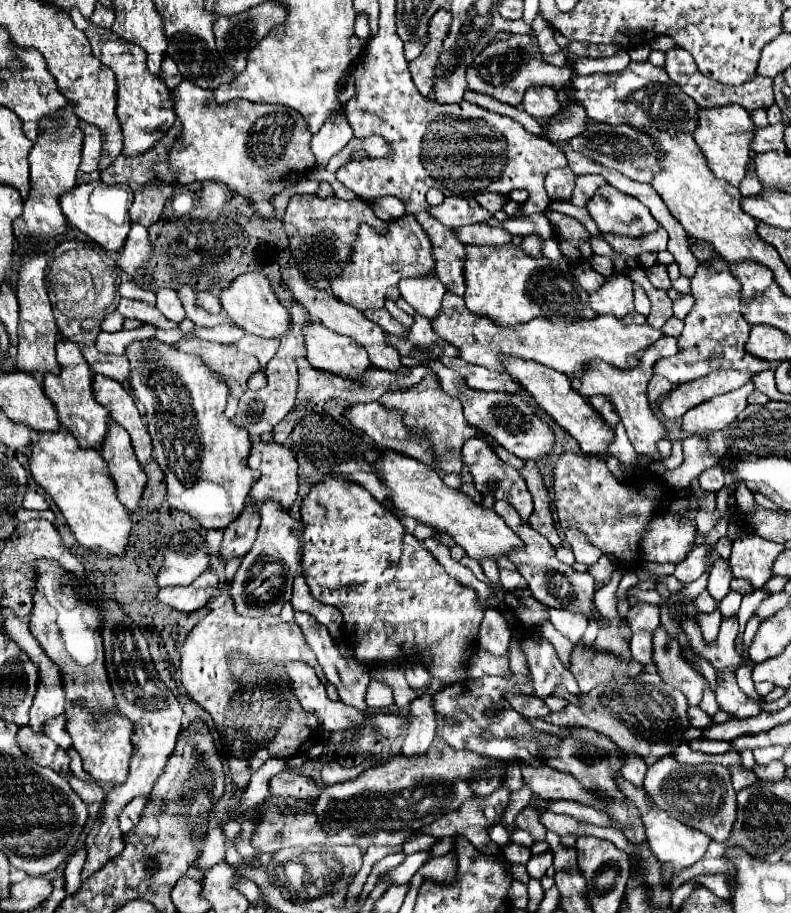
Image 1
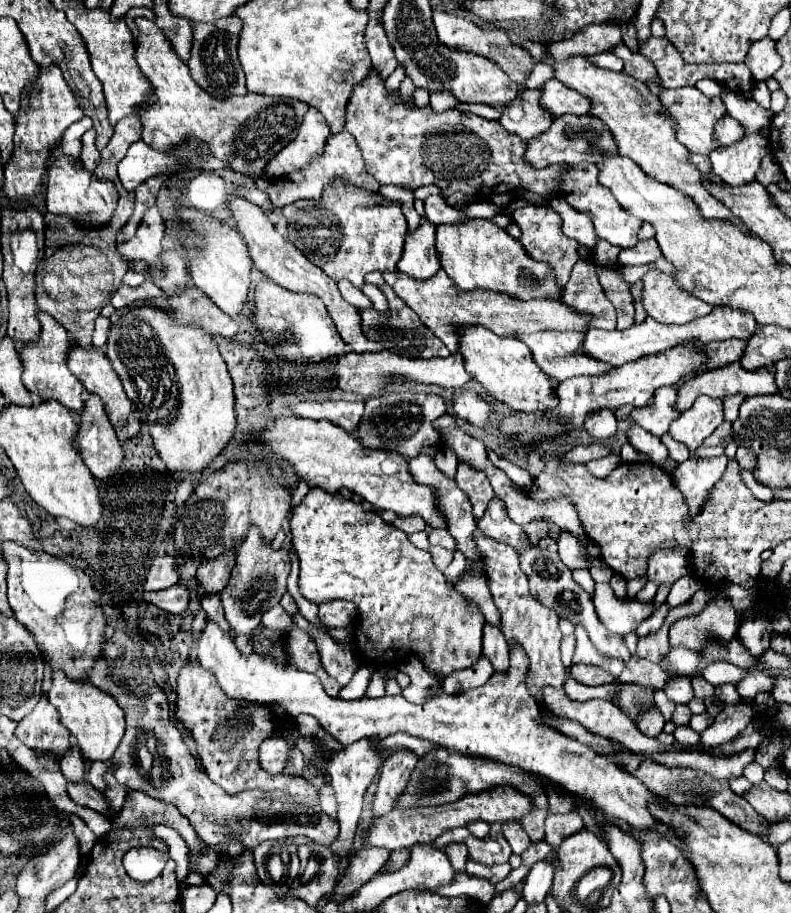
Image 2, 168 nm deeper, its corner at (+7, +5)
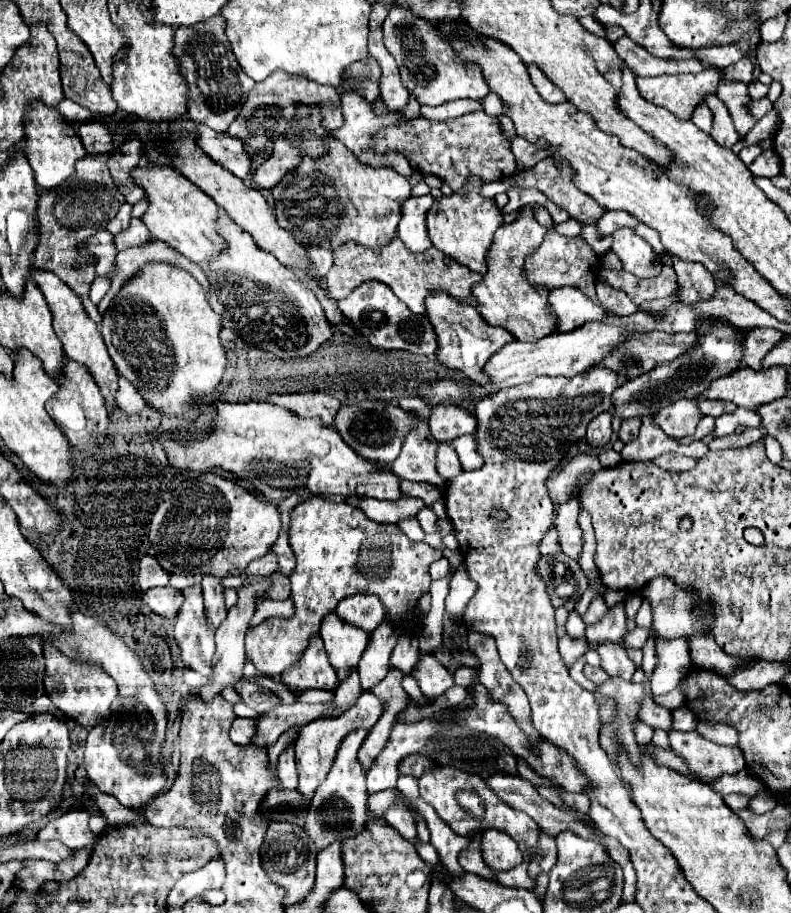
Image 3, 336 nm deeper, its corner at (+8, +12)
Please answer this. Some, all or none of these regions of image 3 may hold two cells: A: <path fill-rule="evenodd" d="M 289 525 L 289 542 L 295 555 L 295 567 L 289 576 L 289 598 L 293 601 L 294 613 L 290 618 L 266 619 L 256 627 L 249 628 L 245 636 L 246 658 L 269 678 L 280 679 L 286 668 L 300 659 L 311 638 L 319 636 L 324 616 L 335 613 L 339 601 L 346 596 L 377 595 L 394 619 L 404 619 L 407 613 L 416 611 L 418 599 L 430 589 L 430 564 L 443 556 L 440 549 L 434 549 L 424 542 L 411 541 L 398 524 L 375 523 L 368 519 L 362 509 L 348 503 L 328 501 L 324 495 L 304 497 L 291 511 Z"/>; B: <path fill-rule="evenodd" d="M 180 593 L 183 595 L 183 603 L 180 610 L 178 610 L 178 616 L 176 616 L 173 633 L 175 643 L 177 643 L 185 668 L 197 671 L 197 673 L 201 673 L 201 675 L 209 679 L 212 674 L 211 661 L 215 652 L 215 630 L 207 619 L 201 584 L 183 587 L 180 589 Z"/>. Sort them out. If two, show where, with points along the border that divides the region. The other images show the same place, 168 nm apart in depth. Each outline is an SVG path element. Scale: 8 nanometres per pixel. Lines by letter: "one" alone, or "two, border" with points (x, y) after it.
A: one
B: one

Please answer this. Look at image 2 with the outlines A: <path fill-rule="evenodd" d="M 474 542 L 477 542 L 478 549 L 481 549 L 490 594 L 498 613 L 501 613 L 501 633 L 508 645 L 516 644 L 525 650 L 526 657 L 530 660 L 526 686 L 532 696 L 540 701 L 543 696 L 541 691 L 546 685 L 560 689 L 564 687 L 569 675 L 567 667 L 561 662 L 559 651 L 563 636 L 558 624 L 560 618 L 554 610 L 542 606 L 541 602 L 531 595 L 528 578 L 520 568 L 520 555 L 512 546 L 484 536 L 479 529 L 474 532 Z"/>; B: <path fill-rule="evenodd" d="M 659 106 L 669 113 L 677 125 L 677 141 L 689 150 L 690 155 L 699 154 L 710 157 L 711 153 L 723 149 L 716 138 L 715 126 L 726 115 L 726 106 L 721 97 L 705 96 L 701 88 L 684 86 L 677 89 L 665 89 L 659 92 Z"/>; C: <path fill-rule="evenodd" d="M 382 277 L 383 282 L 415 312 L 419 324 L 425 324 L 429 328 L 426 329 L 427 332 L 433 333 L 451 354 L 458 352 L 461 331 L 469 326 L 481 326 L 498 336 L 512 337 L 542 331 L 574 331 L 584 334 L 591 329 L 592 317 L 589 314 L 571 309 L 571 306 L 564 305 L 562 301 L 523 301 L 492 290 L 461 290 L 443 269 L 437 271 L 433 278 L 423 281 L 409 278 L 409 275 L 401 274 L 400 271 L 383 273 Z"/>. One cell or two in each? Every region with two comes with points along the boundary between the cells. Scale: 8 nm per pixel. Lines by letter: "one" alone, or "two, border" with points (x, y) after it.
A: one
B: one
C: one

